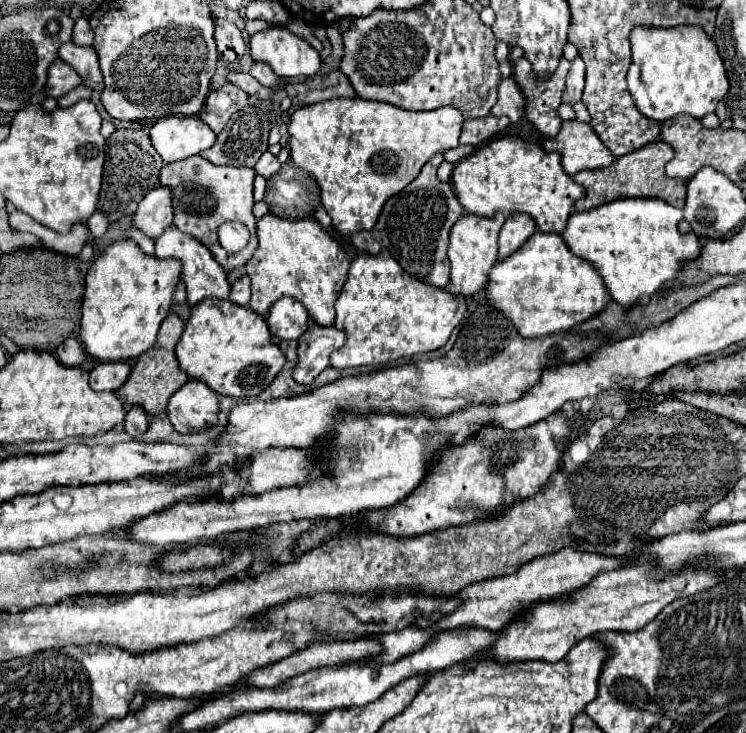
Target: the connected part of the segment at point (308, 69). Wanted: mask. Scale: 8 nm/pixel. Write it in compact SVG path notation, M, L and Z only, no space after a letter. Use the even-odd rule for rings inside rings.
M272 27L250 37L254 61L268 63L278 77L312 77L320 71L320 53L286 27Z

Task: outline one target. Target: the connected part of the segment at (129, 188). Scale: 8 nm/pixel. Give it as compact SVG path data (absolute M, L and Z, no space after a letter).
M116 129L106 141L106 163L100 191L100 211L110 213L110 221L118 221L126 215L134 215L142 197L158 185L158 173L164 161L150 145L150 135L142 129Z

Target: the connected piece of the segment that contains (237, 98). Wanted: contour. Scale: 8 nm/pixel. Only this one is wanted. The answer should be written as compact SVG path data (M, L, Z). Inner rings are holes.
M226 83L226 85L210 91L198 117L214 133L220 133L226 127L226 121L230 121L230 117L234 113L238 113L240 109L244 109L246 105L248 105L248 95L242 93L242 89L238 89L236 85Z

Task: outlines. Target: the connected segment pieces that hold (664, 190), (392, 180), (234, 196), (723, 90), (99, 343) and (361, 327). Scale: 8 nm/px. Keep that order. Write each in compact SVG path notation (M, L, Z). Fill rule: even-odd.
M656 141L634 153L614 159L614 163L610 167L576 173L574 181L586 189L586 197L576 201L576 209L588 211L588 209L594 209L598 205L604 205L604 203L610 203L614 199L622 199L622 197L658 197L674 207L684 207L686 183L682 179L670 179L664 173L664 167L672 157L674 157L674 149L664 141Z
M330 99L330 101L322 101L322 103L314 103L314 105L306 105L302 109L298 109L294 115L292 115L292 121L288 125L288 133L290 133L290 157L294 161L296 167L308 171L316 181L318 181L318 187L320 187L320 199L322 199L322 205L324 209L328 211L328 215L332 217L332 225L344 235L344 237L350 237L352 233L356 231L370 231L374 227L374 221L378 221L378 213L382 211L382 205L396 193L400 193L408 183L412 183L420 169L426 165L426 161L430 161L430 157L434 153L444 153L452 147L458 147L458 137L460 137L460 131L462 131L462 123L464 123L464 117L462 113L456 109L456 107L440 107L436 111L404 111L400 107L394 107L390 103L374 103L374 101L366 101L366 99Z
M200 155L188 157L184 161L168 163L168 165L164 165L164 169L160 173L160 183L170 185L174 189L174 225L184 233L194 235L200 243L204 243L214 253L214 259L226 271L234 271L238 267L244 267L250 261L250 257L258 245L258 241L256 241L256 217L252 213L254 175L256 175L254 169L220 167L220 165L206 161ZM226 221L242 221L250 231L248 245L234 255L230 255L218 241L218 227Z
M686 25L686 27L670 27L670 29L654 29L654 27L636 27L630 33L630 45L632 45L632 65L628 69L628 91L646 117L654 121L666 121L680 113L692 115L696 119L702 119L706 113L714 113L718 101L728 93L730 83L726 77L724 63L718 55L718 49L714 41L702 33L700 27Z
M132 239L106 247L86 275L80 321L80 339L84 341L86 353L98 361L128 361L148 351L156 341L160 323L170 313L180 271L180 261L146 255Z
M382 251L376 257L360 255L352 261L348 279L336 301L334 327L344 331L348 341L330 355L330 365L336 369L384 365L402 357L440 349L464 315L466 297L416 281L402 271L390 253Z

